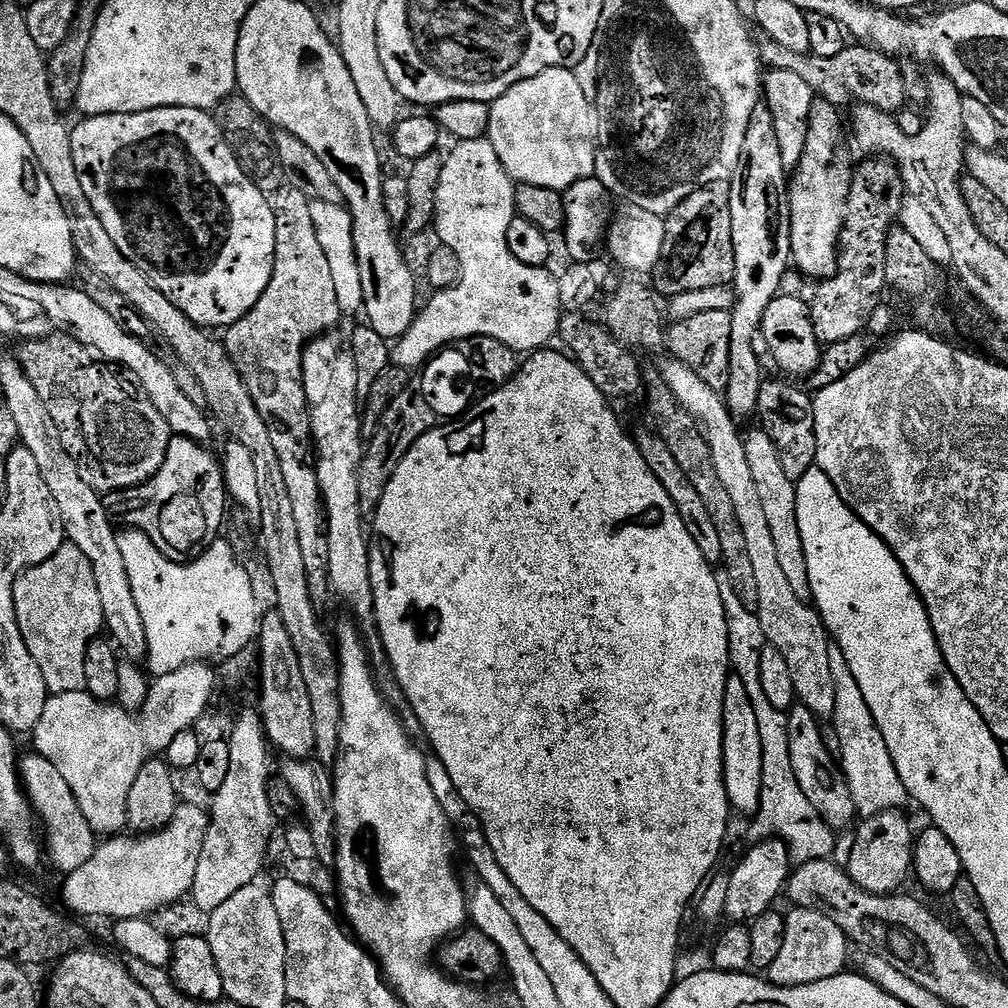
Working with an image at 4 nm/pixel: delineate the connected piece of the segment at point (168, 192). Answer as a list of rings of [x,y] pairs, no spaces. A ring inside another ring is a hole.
[[[151,108],[141,112],[115,112],[105,116],[89,116],[79,121],[77,128],[71,129],[72,157],[74,167],[78,170],[78,179],[82,182],[82,191],[90,198],[90,206],[94,206],[94,214],[98,214],[98,222],[106,226],[106,234],[114,241],[114,246],[165,296],[186,318],[193,320],[205,330],[227,330],[234,322],[238,322],[262,298],[266,286],[270,286],[270,278],[274,270],[274,214],[269,197],[258,190],[258,186],[249,180],[247,174],[240,169],[236,155],[224,140],[215,119],[203,108]]]

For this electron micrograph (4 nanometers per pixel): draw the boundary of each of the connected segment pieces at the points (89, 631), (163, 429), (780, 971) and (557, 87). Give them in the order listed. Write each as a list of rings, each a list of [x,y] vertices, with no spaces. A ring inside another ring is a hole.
[[[65,542],[53,556],[46,558],[46,562],[42,562],[33,568],[28,568],[14,582],[14,614],[18,618],[18,630],[22,630],[22,638],[26,642],[26,650],[30,650],[34,662],[38,662],[38,670],[42,670],[42,678],[46,678],[46,686],[49,693],[57,696],[58,694],[83,692],[86,686],[86,650],[90,646],[90,642],[97,639],[106,628],[104,615],[102,614],[102,602],[98,599],[98,586],[94,583],[94,569],[91,568],[90,561],[86,559],[86,554],[82,554],[82,550],[78,550],[78,546]]]
[[[63,334],[46,336],[43,340],[29,340],[21,343],[19,348],[20,366],[34,390],[38,390],[38,398],[42,398],[50,418],[54,418],[58,438],[62,438],[66,454],[74,458],[78,474],[82,474],[82,482],[89,484],[96,492],[107,494],[120,492],[124,488],[137,488],[158,474],[174,433],[166,418],[154,410],[154,402],[146,398],[129,372],[98,358],[85,344],[79,344],[72,336]]]
[[[793,907],[792,913],[784,916],[786,934],[782,942],[782,950],[778,959],[766,969],[766,979],[770,984],[783,988],[797,988],[814,982],[822,982],[826,978],[834,978],[845,971],[848,960],[850,941],[838,926],[826,914],[818,910],[806,910]]]
[[[551,68],[534,78],[526,78],[522,82],[515,84],[506,94],[502,94],[496,100],[493,100],[489,110],[489,126],[486,139],[494,146],[494,154],[498,156],[498,162],[502,164],[506,174],[517,185],[529,184],[530,186],[544,186],[546,190],[554,190],[563,193],[574,182],[586,180],[596,175],[596,137],[600,135],[600,123],[596,117],[596,105],[593,97],[584,93],[584,88],[580,85],[580,80],[576,77],[577,73],[571,68]]]

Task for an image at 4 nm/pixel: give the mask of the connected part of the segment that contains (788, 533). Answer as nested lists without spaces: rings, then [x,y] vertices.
[[[763,430],[747,433],[744,441],[746,458],[750,462],[750,471],[754,474],[754,483],[758,485],[758,495],[770,525],[770,535],[778,554],[780,569],[786,573],[786,579],[798,598],[811,601],[810,574],[806,570],[806,550],[802,550],[802,534],[798,530],[798,506],[796,505],[796,481],[786,478],[786,470],[782,470],[782,458],[778,458],[778,450],[774,442]]]

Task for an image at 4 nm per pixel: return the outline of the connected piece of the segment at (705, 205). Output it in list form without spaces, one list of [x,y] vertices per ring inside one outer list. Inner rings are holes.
[[[727,183],[711,184],[690,194],[666,217],[662,250],[658,266],[650,273],[650,284],[661,297],[669,298],[714,286],[731,285],[733,278],[734,234],[730,234],[730,190]]]

